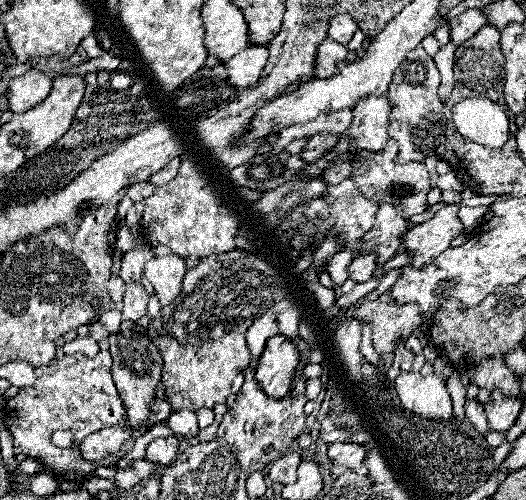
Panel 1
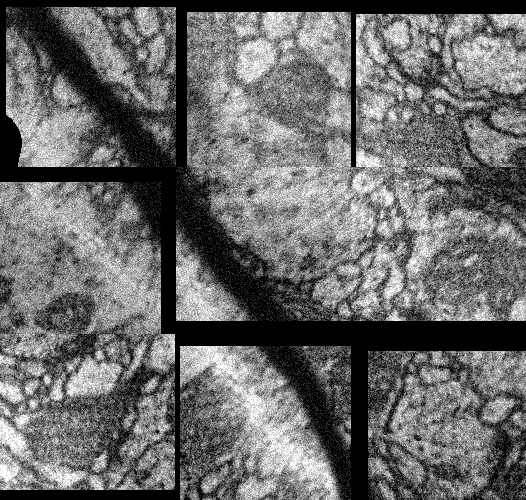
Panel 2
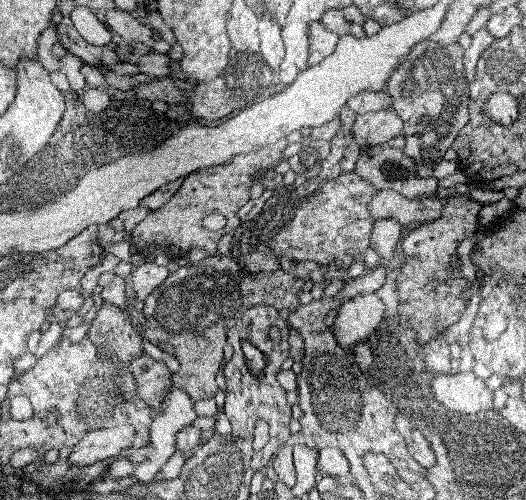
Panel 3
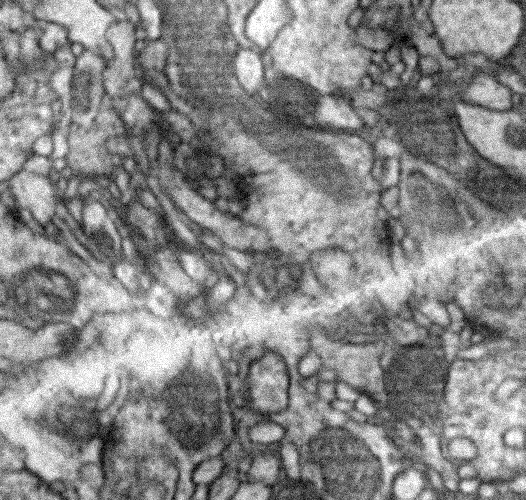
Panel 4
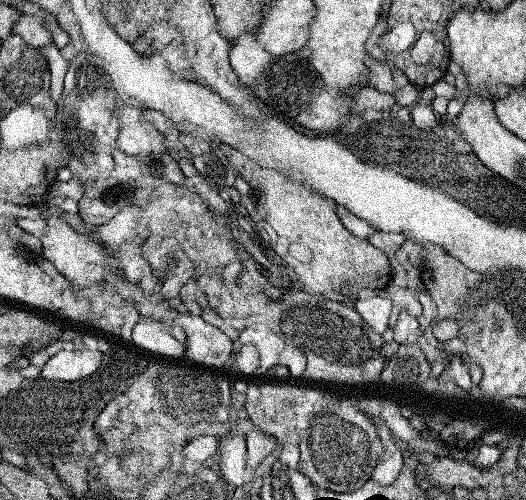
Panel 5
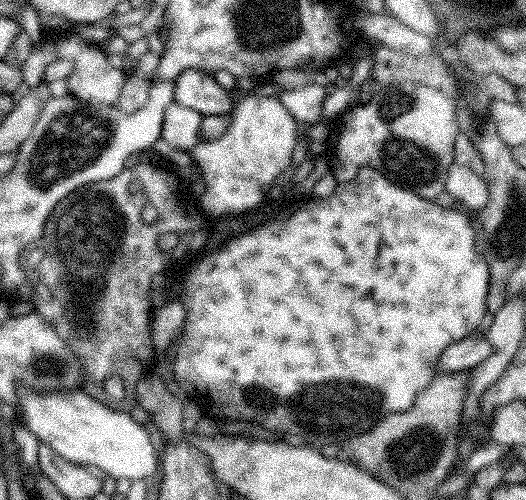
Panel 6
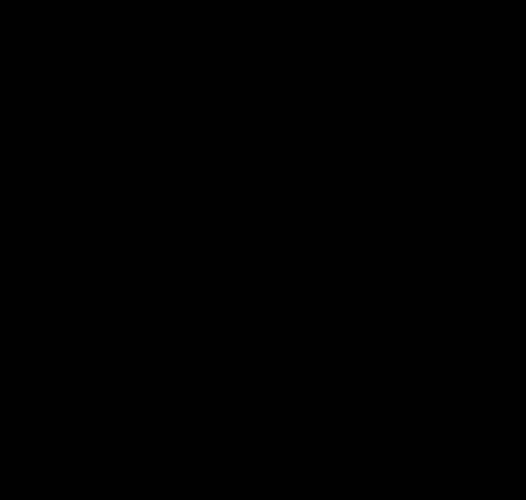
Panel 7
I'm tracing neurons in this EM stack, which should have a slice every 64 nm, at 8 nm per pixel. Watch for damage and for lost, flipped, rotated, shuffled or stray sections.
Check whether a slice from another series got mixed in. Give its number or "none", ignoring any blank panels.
6

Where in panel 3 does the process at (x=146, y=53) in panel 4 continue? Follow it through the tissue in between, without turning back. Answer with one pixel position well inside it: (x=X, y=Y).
(x=322, y=44)

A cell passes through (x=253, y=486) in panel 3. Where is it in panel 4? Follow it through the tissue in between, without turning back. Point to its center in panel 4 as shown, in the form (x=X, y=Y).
(x=290, y=458)

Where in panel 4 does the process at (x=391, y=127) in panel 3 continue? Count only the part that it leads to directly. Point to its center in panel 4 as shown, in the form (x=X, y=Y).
(x=118, y=75)

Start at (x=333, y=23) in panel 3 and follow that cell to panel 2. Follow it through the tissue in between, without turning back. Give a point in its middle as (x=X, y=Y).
(x=149, y=20)

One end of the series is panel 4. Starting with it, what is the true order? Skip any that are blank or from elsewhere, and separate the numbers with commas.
4, 2, 1, 5, 3

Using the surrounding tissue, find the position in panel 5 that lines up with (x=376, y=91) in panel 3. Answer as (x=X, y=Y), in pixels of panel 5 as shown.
(x=139, y=109)

